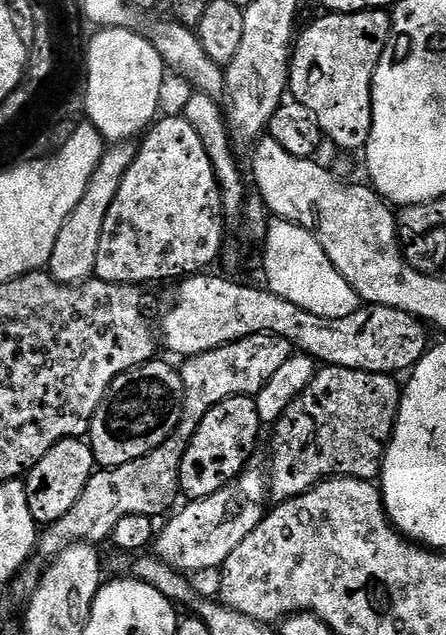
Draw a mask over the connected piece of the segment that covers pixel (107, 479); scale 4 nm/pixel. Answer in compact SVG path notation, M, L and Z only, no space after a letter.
M263 332L257 336L247 336L236 340L233 344L218 346L214 350L206 350L197 356L187 357L181 363L184 365L179 365L178 368L184 397L182 398L180 421L170 434L170 438L166 438L166 442L162 442L162 446L150 450L150 454L146 454L142 458L134 458L134 462L126 462L126 466L100 468L93 472L90 482L86 482L86 490L82 490L82 498L78 498L78 502L74 502L72 509L61 520L51 525L50 532L52 532L53 538L60 540L59 542L87 542L96 546L99 545L99 540L107 541L111 537L114 526L118 524L118 518L126 518L130 514L159 518L175 502L176 496L181 495L182 458L186 458L186 450L190 446L198 426L202 426L202 418L206 418L206 414L210 414L210 410L214 410L214 406L218 406L218 402L226 402L226 398L256 397L262 390L262 386L266 386L266 382L270 382L270 378L274 378L275 372L292 355L294 355L293 346L290 342L286 342L286 338L268 336Z

